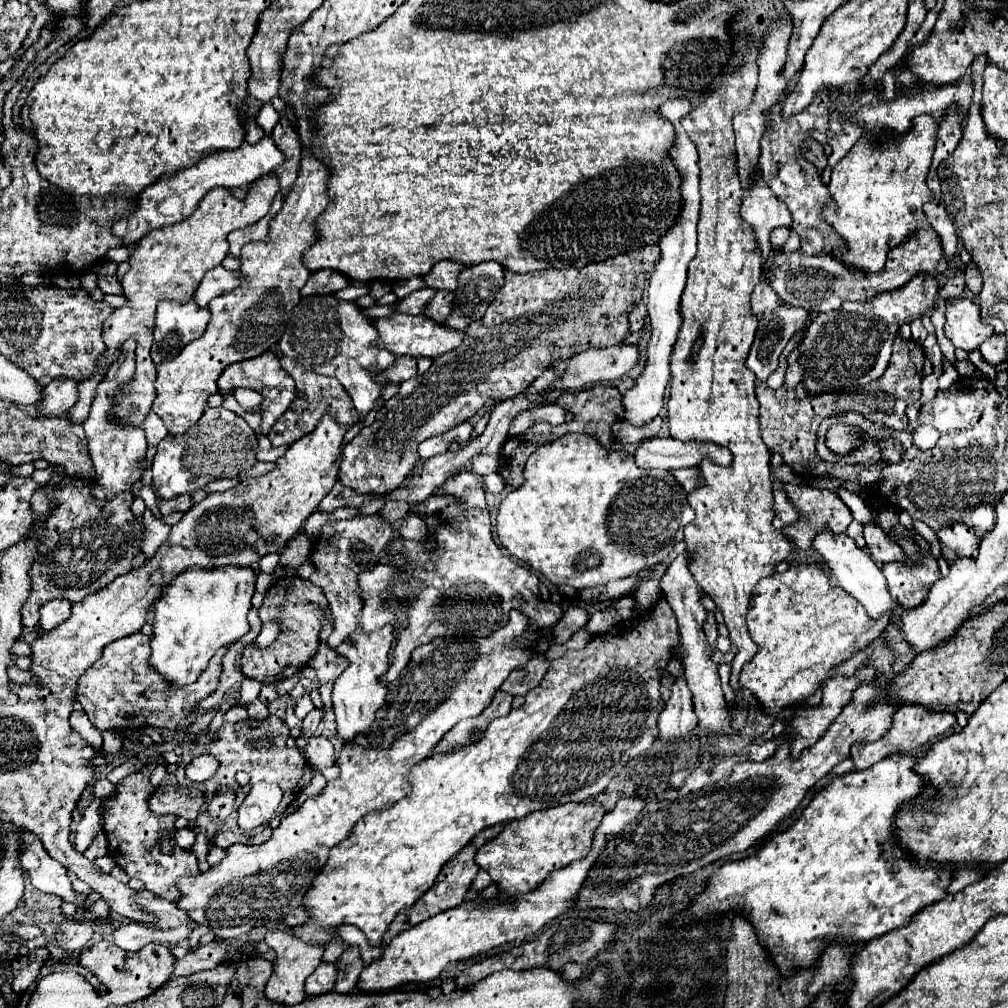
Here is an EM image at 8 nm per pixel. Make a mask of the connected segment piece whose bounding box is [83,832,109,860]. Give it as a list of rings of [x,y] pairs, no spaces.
[[[99,832],[95,838],[93,838],[93,842],[91,842],[91,846],[83,852],[89,860],[95,860],[97,856],[107,856],[109,854],[109,850],[107,850],[107,838],[103,836],[103,832]]]

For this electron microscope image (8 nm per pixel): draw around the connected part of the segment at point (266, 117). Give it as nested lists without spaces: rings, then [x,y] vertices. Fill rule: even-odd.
[[[271,102],[264,104],[256,118],[256,122],[263,129],[264,133],[271,135],[275,125],[274,123],[274,110]]]

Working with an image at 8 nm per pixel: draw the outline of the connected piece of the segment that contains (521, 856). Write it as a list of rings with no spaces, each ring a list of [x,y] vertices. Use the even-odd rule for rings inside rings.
[[[569,802],[533,812],[521,820],[505,824],[499,836],[479,848],[475,862],[491,874],[493,882],[505,894],[525,894],[537,888],[553,870],[587,856],[595,828],[603,816],[605,808],[599,802]]]

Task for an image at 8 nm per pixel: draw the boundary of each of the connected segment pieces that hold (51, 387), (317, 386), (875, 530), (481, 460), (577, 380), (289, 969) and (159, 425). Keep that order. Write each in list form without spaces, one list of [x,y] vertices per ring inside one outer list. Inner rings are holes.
[[[51,380],[45,386],[45,394],[43,394],[43,402],[39,404],[39,410],[45,416],[59,416],[69,412],[77,400],[79,400],[79,390],[75,380]]]
[[[279,354],[279,356],[281,356],[281,366],[283,366],[285,372],[295,380],[297,390],[303,392],[303,396],[307,398],[309,410],[299,412],[299,422],[295,422],[293,426],[275,426],[275,428],[285,428],[285,430],[275,430],[275,428],[273,428],[273,430],[267,434],[273,446],[283,446],[283,444],[289,446],[289,444],[293,444],[295,440],[303,438],[305,432],[311,432],[311,430],[315,428],[315,424],[321,420],[321,416],[327,414],[327,412],[329,412],[331,416],[335,416],[335,420],[339,420],[341,424],[347,424],[347,426],[353,426],[355,422],[359,422],[359,416],[357,416],[357,412],[355,412],[355,408],[353,408],[353,404],[351,404],[351,400],[349,400],[349,394],[341,388],[341,384],[339,384],[337,378],[319,376],[319,374],[315,374],[315,372],[305,370],[305,368],[299,366],[297,362],[289,360],[287,356],[283,356],[283,354]],[[329,408],[331,408],[331,410],[329,410]]]
[[[875,520],[865,522],[863,528],[865,528],[865,540],[867,540],[867,546],[871,550],[871,556],[877,558],[877,562],[887,562],[887,560],[903,558],[903,548],[891,544],[887,540],[887,536],[883,534],[883,530],[877,526]]]
[[[475,456],[473,460],[471,460],[471,464],[475,466],[473,470],[475,472],[481,472],[481,474],[487,474],[487,472],[493,472],[493,470],[497,470],[497,456]]]
[[[615,344],[613,348],[589,348],[581,352],[579,356],[573,356],[569,360],[557,360],[551,368],[557,372],[557,382],[553,384],[553,390],[581,390],[583,386],[595,384],[595,382],[615,382],[623,374],[627,374],[639,360],[639,346],[631,344]]]
[[[275,930],[275,932],[267,932],[265,936],[267,946],[271,946],[277,954],[277,962],[273,966],[273,976],[267,982],[265,994],[269,1000],[275,1000],[283,1006],[293,1006],[299,1004],[301,1000],[305,1000],[305,978],[321,964],[323,958],[323,948],[313,946],[313,944],[305,944],[303,940],[297,940],[291,932],[283,932],[283,930]]]
[[[152,411],[146,416],[141,426],[145,426],[147,440],[149,440],[151,446],[157,446],[163,440],[163,436],[167,434],[167,430],[163,426],[163,421]]]

